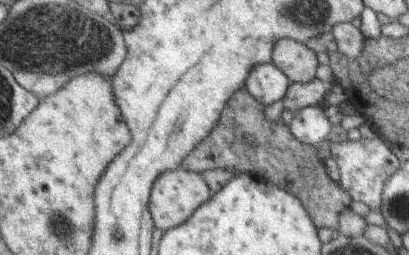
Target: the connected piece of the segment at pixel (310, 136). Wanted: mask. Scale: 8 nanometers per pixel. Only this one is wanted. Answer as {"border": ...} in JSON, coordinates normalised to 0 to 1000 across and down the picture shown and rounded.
{"border":[[[756,416],[724,435],[719,455],[707,506],[733,561],[770,576],[773,565],[804,545],[809,486],[790,431]]]}

